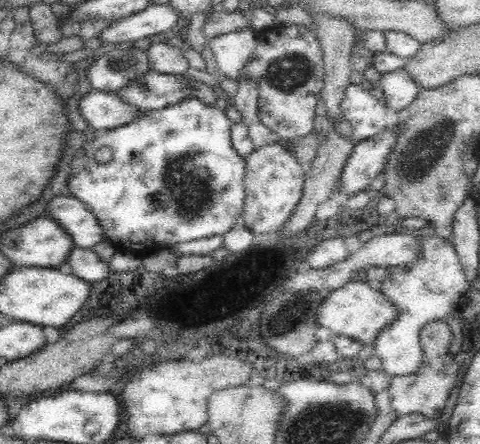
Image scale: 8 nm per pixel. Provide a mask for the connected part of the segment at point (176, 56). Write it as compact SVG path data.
M176 42L152 43L146 48L148 69L161 74L181 75L188 69L188 59L182 55L183 45Z

